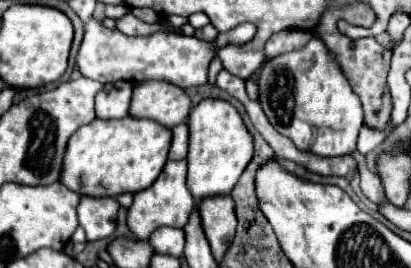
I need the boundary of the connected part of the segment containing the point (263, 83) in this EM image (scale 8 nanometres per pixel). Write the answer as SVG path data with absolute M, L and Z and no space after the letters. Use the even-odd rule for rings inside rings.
M312 37L302 49L264 59L258 77L258 101L272 127L290 137L302 151L336 157L356 149L358 131L364 125L360 99L348 85L336 55L318 37Z

